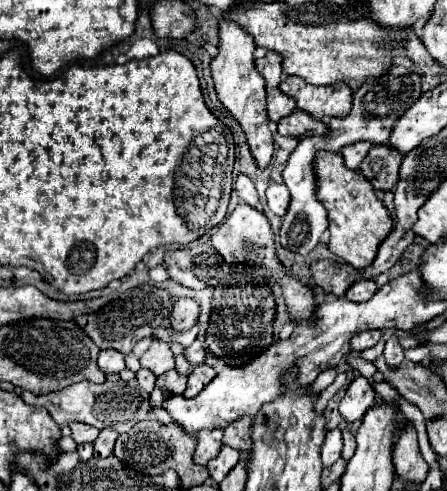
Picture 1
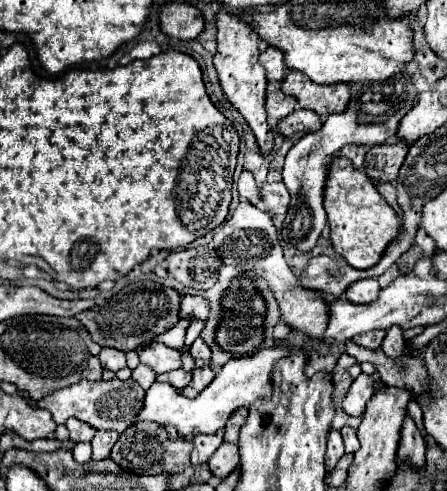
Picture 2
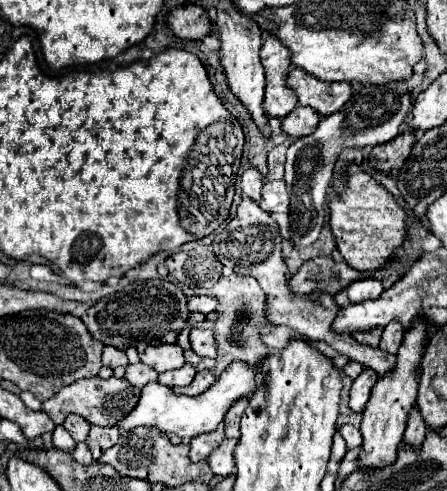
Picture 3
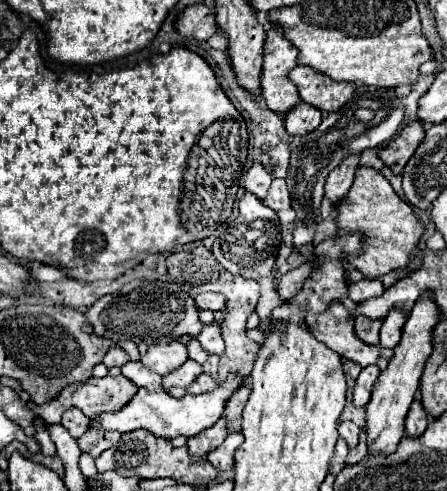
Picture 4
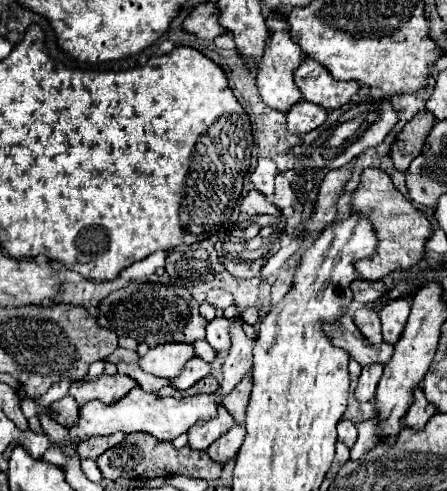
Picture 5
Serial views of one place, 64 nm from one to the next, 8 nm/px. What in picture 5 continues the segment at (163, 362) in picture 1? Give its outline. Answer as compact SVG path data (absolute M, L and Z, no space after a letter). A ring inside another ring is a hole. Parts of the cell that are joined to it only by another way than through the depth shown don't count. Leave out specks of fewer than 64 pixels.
M186 342L160 344L160 346L150 348L148 354L140 358L140 366L144 368L144 372L170 380L172 376L180 374L180 370L192 356L194 356L192 344L186 344Z

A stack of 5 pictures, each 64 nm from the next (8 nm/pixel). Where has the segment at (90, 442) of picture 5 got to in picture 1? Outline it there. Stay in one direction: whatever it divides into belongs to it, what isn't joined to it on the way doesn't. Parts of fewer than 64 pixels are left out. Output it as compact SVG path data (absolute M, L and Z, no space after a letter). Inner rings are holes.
M100 430L100 436L94 442L94 456L96 458L106 458L112 454L114 450L114 442L116 442L118 434L112 430Z

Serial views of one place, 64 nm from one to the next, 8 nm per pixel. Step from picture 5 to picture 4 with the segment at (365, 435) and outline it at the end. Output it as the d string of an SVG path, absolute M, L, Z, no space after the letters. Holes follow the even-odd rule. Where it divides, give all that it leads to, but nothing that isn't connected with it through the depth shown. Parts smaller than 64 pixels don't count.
M362 434L360 444L358 444L356 448L352 448L352 450L350 450L350 454L346 456L346 464L356 464L356 462L360 462L366 454L368 454L368 446L366 446L366 436Z

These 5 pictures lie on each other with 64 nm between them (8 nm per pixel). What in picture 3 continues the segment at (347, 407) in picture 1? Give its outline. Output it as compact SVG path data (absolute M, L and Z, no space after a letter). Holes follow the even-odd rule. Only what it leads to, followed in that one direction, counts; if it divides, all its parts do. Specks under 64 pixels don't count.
M370 368L364 370L364 372L354 380L354 384L352 384L352 388L350 388L350 402L348 402L348 408L350 408L352 412L362 412L362 410L364 410L364 404L368 402L370 390L372 390L372 386L376 384L376 380L378 380L378 374L372 372Z

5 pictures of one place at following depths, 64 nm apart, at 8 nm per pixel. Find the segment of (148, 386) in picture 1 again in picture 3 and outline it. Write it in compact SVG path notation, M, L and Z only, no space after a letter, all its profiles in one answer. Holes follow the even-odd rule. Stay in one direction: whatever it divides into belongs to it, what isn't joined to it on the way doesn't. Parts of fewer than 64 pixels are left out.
M142 362L138 364L130 364L126 370L126 380L130 380L134 386L144 388L148 382L154 382L158 378L158 372Z

